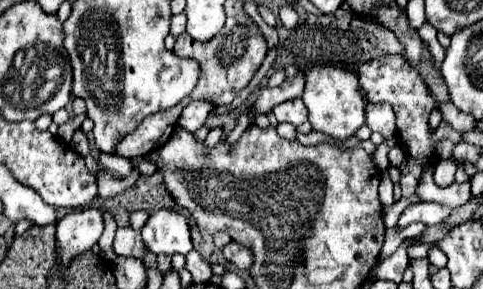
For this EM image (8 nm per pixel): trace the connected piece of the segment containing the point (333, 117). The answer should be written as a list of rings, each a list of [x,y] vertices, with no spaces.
[[[321,66],[305,72],[305,92],[303,102],[309,108],[309,122],[313,130],[323,132],[335,140],[347,140],[355,136],[355,132],[365,124],[365,94],[361,94],[359,78],[355,72],[337,68],[337,66]]]

